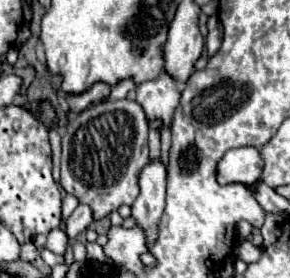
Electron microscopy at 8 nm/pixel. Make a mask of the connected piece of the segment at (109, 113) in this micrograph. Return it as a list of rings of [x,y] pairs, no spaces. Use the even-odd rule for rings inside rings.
[[[115,100],[115,102],[101,102],[93,108],[83,110],[65,128],[61,138],[61,188],[67,194],[73,194],[79,202],[85,202],[93,210],[93,218],[101,220],[107,218],[113,210],[127,204],[131,206],[139,194],[139,174],[149,162],[149,148],[147,148],[147,134],[149,124],[145,118],[143,108],[135,100]]]

